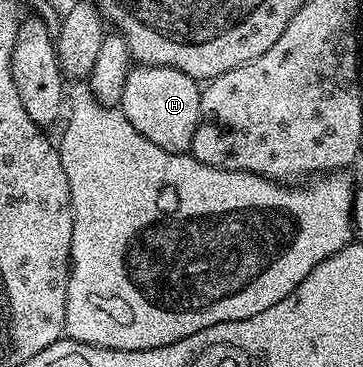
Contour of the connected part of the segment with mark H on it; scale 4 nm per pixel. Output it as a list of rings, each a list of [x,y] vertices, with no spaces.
[[[137,64],[127,71],[118,108],[134,131],[150,139],[154,147],[171,153],[187,153],[192,147],[194,131],[198,131],[201,92],[201,86],[188,73],[174,67]]]

